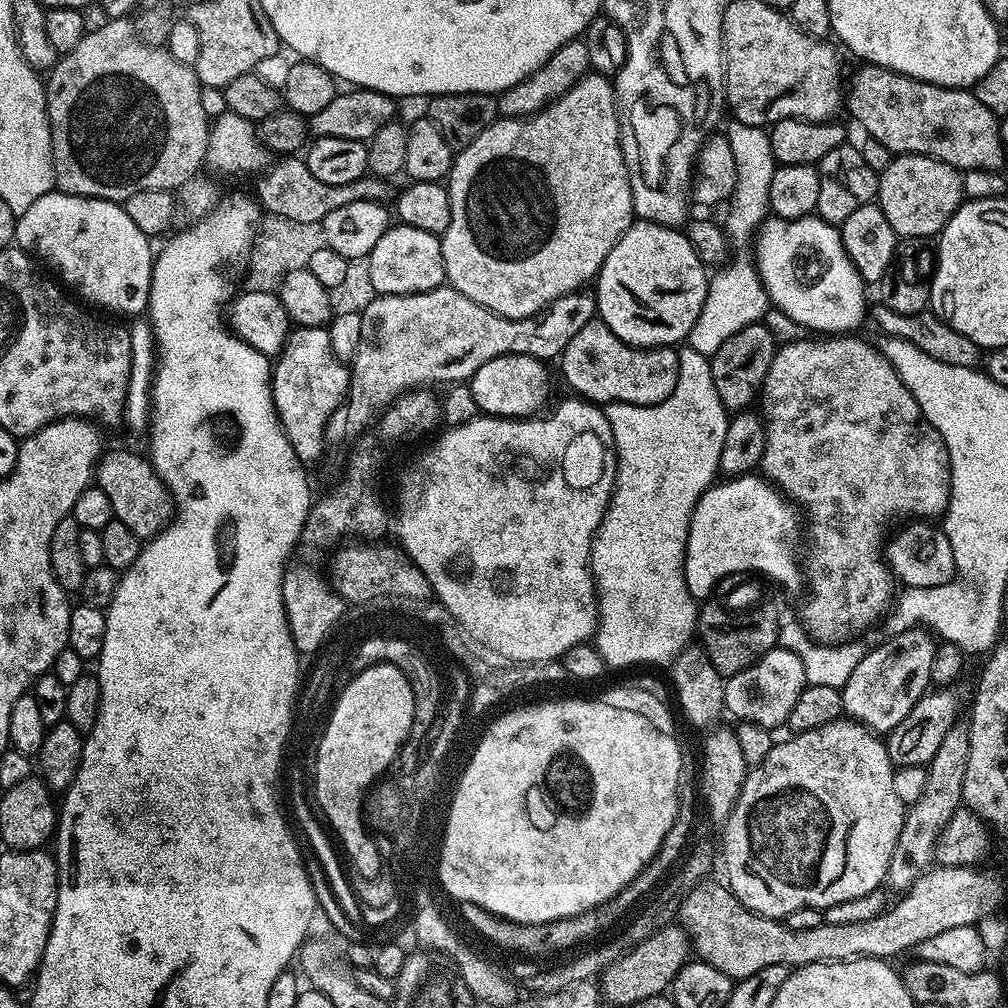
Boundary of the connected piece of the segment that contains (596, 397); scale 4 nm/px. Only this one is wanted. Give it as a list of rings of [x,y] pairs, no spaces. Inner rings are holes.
[[[597,318],[586,322],[558,358],[564,380],[577,397],[597,406],[657,404],[672,396],[680,373],[680,353],[675,347],[636,348],[622,342],[610,326]]]

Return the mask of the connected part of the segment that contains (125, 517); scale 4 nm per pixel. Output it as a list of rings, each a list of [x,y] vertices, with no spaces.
[[[110,452],[98,465],[98,487],[110,498],[113,517],[130,526],[141,542],[147,542],[173,523],[174,496],[163,477],[152,467],[151,459],[144,457],[143,460],[136,452]]]

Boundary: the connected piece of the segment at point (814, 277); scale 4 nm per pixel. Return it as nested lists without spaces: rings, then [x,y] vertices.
[[[816,214],[803,216],[798,220],[783,220],[781,216],[772,216],[760,225],[755,244],[754,262],[760,270],[760,277],[765,280],[771,303],[796,324],[810,330],[814,328],[818,334],[848,334],[856,330],[854,328],[863,322],[864,316],[866,320],[866,285],[844,248],[837,225],[828,224]]]

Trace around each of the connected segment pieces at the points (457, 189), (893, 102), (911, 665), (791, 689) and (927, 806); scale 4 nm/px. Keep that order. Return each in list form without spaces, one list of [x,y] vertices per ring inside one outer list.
[[[595,70],[589,71],[566,94],[558,97],[553,104],[523,118],[497,118],[470,146],[459,149],[455,153],[452,170],[446,177],[446,187],[450,198],[450,226],[442,233],[440,249],[444,255],[444,274],[447,283],[458,289],[470,302],[478,302],[478,306],[486,306],[499,316],[511,320],[521,320],[543,312],[549,304],[571,292],[581,291],[591,285],[600,274],[600,268],[606,262],[610,250],[622,238],[622,234],[634,223],[632,211],[632,187],[628,177],[628,168],[624,164],[624,151],[620,145],[620,125],[622,113],[616,102],[616,89],[607,75]]]
[[[865,63],[864,68],[860,68],[852,76],[852,85],[846,88],[846,108],[852,111],[852,116],[868,131],[867,135],[873,140],[882,142],[894,154],[915,154],[918,156],[929,156],[935,160],[946,162],[950,167],[957,170],[967,170],[969,168],[995,168],[1003,169],[1004,164],[1004,144],[1000,134],[1001,121],[990,110],[986,110],[986,106],[982,106],[982,102],[978,102],[975,91],[965,90],[963,88],[944,88],[941,84],[931,84],[925,80],[915,80],[912,76],[903,76],[900,72],[892,72],[888,68],[880,68],[877,64]]]
[[[908,629],[888,639],[864,654],[841,688],[843,713],[877,734],[895,729],[927,692],[932,681],[930,666],[936,653],[933,635],[925,629]]]
[[[777,646],[746,670],[725,679],[724,707],[729,717],[737,716],[737,721],[748,721],[769,730],[776,730],[779,724],[787,725],[790,710],[794,710],[794,702],[798,702],[798,694],[802,694],[807,684],[802,658]]]
[[[957,722],[946,732],[946,738],[942,738],[942,746],[938,746],[938,754],[934,754],[932,763],[927,765],[922,798],[918,798],[918,802],[914,802],[907,809],[904,817],[902,834],[898,834],[898,846],[894,846],[886,877],[887,887],[892,887],[896,894],[907,892],[922,873],[933,867],[940,837],[946,830],[950,818],[962,806],[964,775],[969,754],[970,738],[967,727]]]

